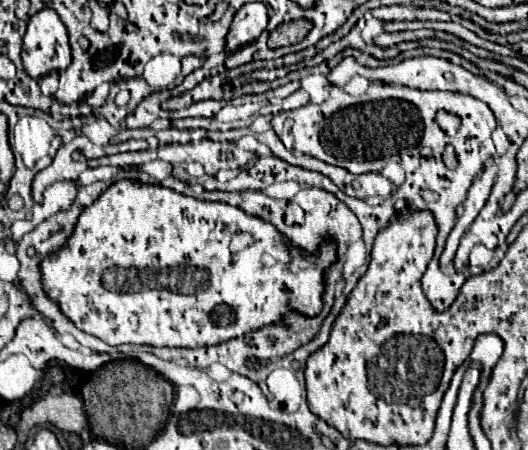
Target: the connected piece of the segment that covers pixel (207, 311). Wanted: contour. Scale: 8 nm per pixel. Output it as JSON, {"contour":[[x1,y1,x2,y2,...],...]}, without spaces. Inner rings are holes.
{"contour":[[120,180,114,182,106,192,100,194,98,200,94,200,94,204,90,204,88,208,84,208,84,212,80,214,76,228,72,230,72,236,66,240,64,248,60,248,60,252,52,252,52,256,44,258,40,262,40,274,42,274,42,286,44,292,48,294,48,298,52,302,56,302,62,310,62,314,76,324,78,330,92,334,100,340,104,340,110,346,118,346,118,344,148,344,148,346,168,346,168,348,202,348,202,346,216,346,222,342,228,342,232,338,240,338,248,332,254,332,258,328,264,328,266,324,280,324,286,314,290,310,314,318,322,312,322,296,324,296,324,272,338,260,338,252,336,252,336,242,334,240,322,240,320,244,320,258,318,264,314,268,302,268,302,270,292,270,290,268,290,254,286,252,286,246,282,242,278,242,280,232,260,220,258,216,248,216,244,210,224,204,224,202,204,202,204,200,196,200,192,196,184,196,178,192,172,192,170,188,158,186,158,184,142,184,136,180],[236,232,246,232,252,236,252,244,246,246,240,252,230,252,230,240]]}

